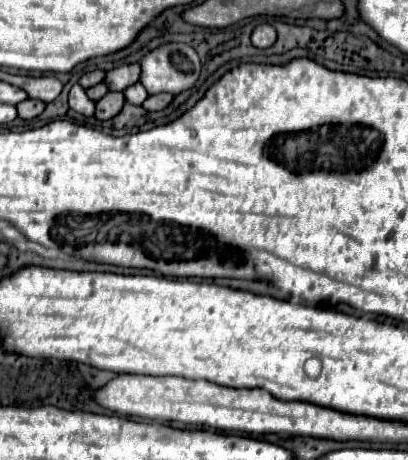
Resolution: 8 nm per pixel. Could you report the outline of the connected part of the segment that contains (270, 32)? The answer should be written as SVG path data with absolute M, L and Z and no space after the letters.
M262 23L252 33L252 45L258 47L258 49L268 49L268 47L274 45L274 41L276 41L276 31L274 31L272 25Z

